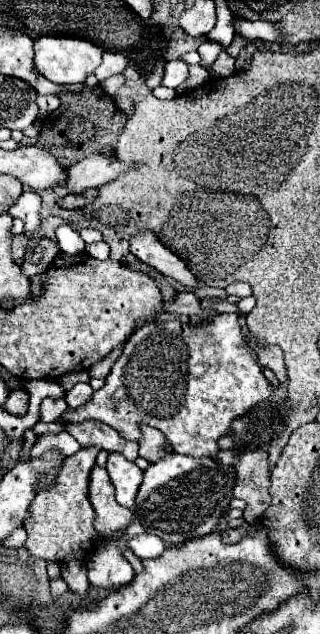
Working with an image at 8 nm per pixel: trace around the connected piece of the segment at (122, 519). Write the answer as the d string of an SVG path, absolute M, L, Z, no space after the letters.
M98 465L92 467L88 497L96 513L94 529L98 533L110 535L116 531L124 531L134 521L134 513L130 513L126 507L120 507L114 501L114 487L110 485L110 477L104 467L98 467Z

